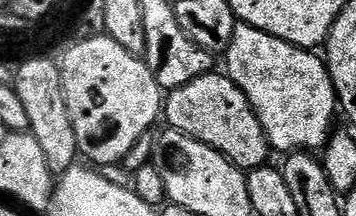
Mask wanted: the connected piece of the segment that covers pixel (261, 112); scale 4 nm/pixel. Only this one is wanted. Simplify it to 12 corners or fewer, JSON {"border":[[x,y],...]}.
{"border":[[237,23],[226,74],[269,145],[320,150],[338,116],[315,51]]}

